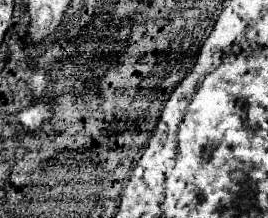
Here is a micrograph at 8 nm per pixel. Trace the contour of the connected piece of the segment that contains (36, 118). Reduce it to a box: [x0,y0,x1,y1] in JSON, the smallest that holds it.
[17,104,51,130]

